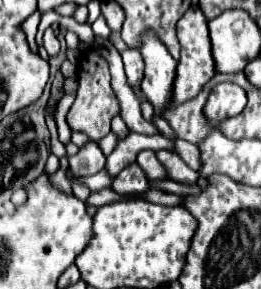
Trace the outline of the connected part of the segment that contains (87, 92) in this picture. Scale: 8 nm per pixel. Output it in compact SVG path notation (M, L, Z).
M91 50L91 56L85 56L87 62L79 62L79 88L73 106L67 112L67 124L71 130L79 130L87 134L91 140L99 140L109 134L111 130L111 118L119 112L119 104L115 98L115 92L109 84L109 68L107 62Z

